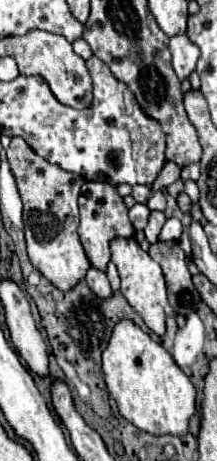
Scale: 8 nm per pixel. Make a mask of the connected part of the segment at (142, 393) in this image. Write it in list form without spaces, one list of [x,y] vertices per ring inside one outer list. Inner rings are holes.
[[[130,319],[116,323],[102,353],[102,371],[124,419],[152,435],[186,435],[188,421],[196,411],[194,385],[172,355]]]

